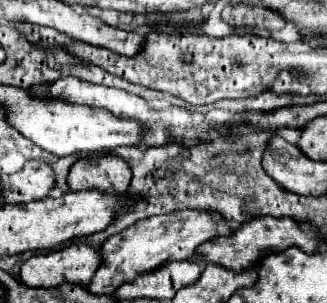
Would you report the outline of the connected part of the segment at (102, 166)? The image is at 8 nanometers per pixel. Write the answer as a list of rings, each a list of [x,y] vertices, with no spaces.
[[[95,155],[83,157],[73,163],[67,185],[71,191],[105,191],[105,193],[125,193],[131,183],[129,165],[117,155]]]

